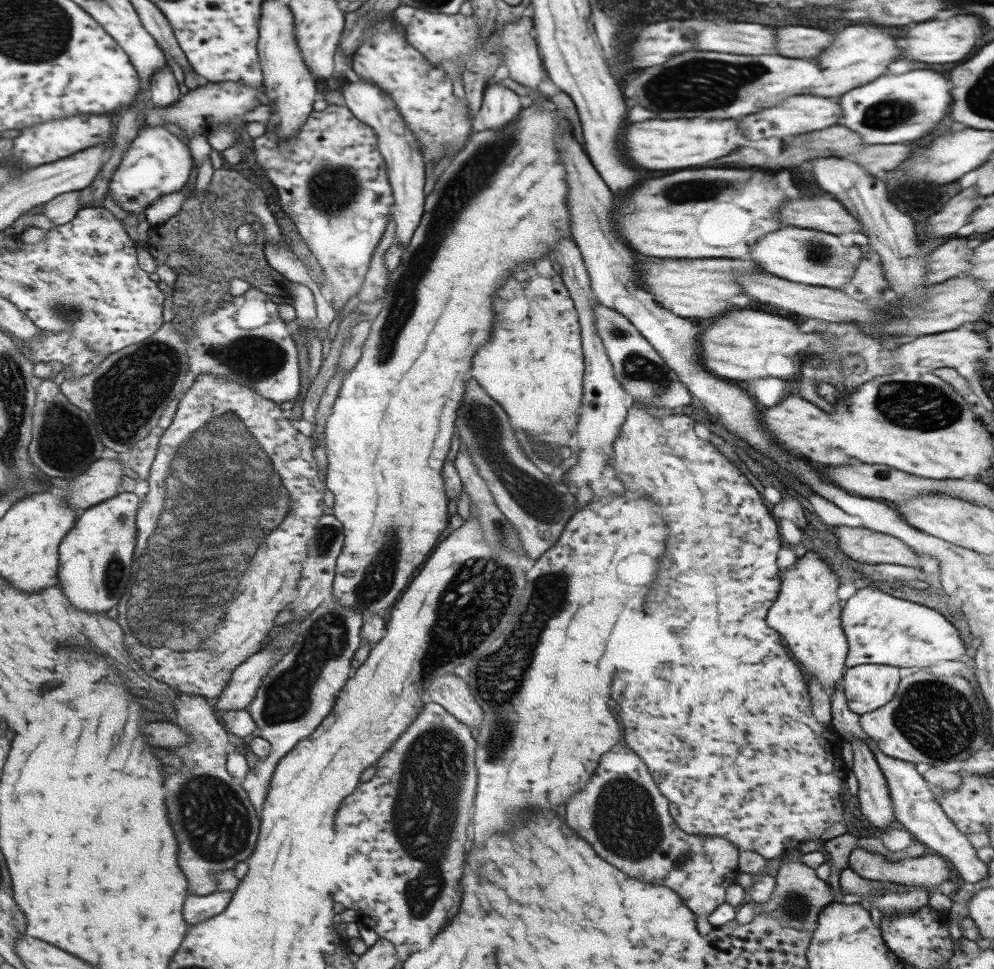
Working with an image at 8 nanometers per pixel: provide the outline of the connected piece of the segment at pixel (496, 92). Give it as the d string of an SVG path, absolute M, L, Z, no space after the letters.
M490 81L483 94L479 112L482 124L488 130L500 130L520 115L520 98L518 93L506 88L500 82Z

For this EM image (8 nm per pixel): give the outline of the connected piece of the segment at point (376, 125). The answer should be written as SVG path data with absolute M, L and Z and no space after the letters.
M354 76L346 80L346 90L344 90L346 106L358 120L370 125L377 133L378 148L386 160L388 178L390 178L392 196L394 196L395 206L392 206L392 212L394 212L395 244L405 248L420 227L422 214L425 214L424 174L426 172L424 172L422 148L420 148L414 132L410 132L409 125L402 118L402 114L398 112L394 100L388 98L388 94L384 94L384 90L380 90L374 84L362 82L362 80L358 80L358 82L352 82L352 80L358 80L358 77Z

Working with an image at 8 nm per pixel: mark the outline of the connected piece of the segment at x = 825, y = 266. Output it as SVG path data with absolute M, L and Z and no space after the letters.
M780 227L780 232L770 232L750 248L750 260L754 260L762 270L780 276L786 280L794 280L800 284L824 286L838 289L846 285L854 275L860 263L862 252L858 245L842 246L838 236L820 232L818 229Z

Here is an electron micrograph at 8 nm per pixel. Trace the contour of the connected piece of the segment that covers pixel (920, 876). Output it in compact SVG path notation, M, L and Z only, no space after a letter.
M856 847L852 850L848 858L848 868L851 868L862 878L867 878L868 880L902 883L903 885L924 885L924 887L930 888L928 905L938 912L949 912L950 906L952 905L951 896L940 892L940 883L950 880L950 872L952 873L950 862L938 854L907 857L901 861L891 862L880 854L868 852L862 847Z

